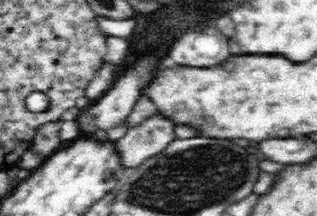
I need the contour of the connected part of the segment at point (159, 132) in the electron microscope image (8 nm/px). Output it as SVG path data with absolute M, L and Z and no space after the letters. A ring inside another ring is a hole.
M151 117L141 127L129 129L123 139L115 140L115 157L119 157L117 164L119 164L119 168L123 167L121 169L123 171L125 169L140 168L149 157L159 155L173 139L175 139L175 135L173 135L171 121L165 121L165 119L159 119L159 117Z

